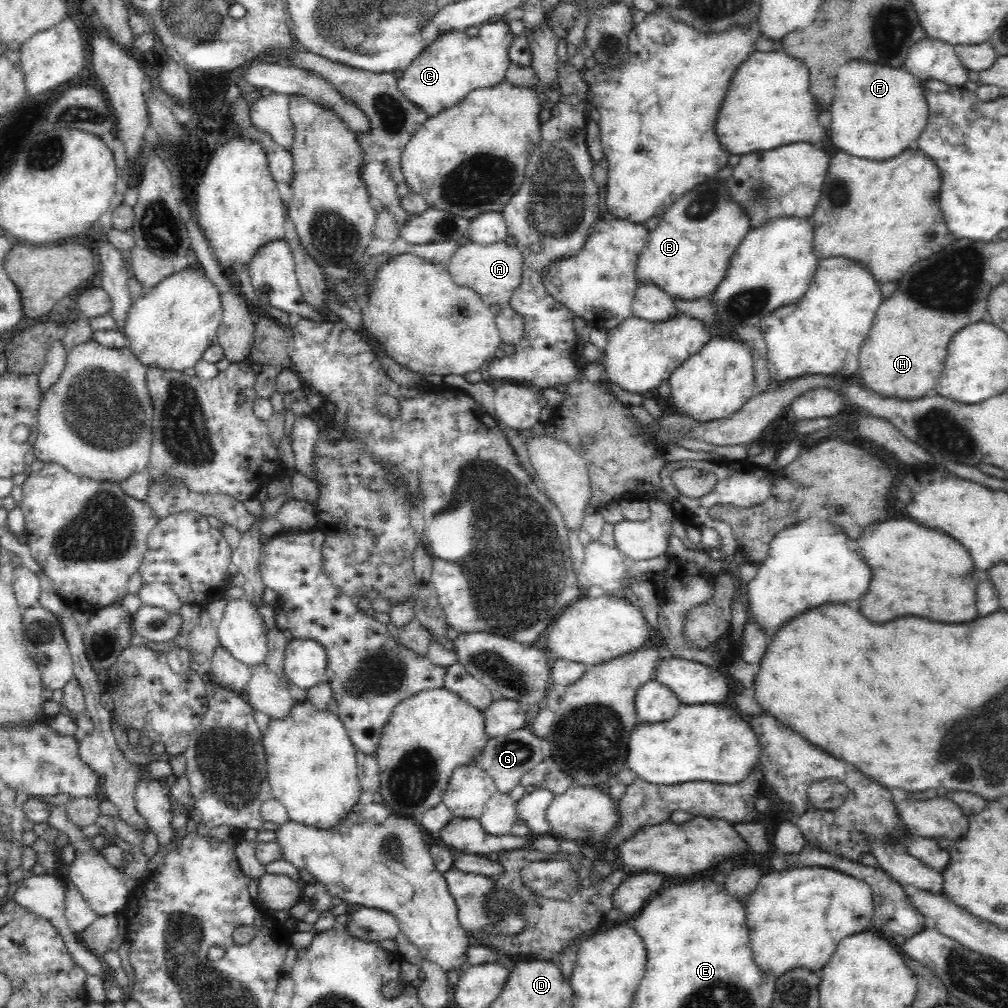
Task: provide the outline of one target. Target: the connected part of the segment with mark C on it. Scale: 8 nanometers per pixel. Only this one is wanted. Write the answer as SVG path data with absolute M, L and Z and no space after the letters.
M503 17L482 23L475 36L468 35L464 30L444 32L440 38L426 44L422 53L400 73L397 86L404 97L424 110L429 117L436 116L467 98L475 89L486 89L505 80L506 70L511 66L508 46L514 38Z

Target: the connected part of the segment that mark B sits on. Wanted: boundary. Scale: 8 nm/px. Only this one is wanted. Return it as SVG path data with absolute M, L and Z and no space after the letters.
M712 177L682 194L664 214L658 215L658 225L649 231L647 243L637 260L636 278L639 282L653 282L672 298L704 298L713 294L728 270L734 251L751 229L745 208L732 199L728 187L728 179Z

